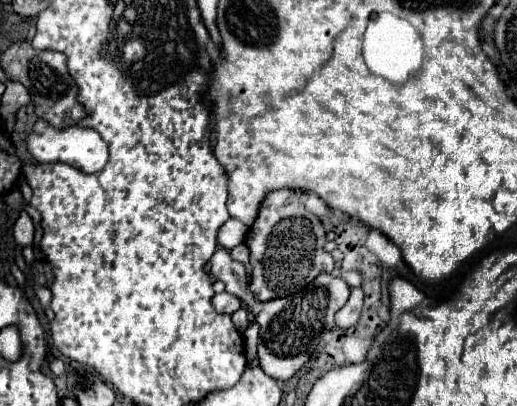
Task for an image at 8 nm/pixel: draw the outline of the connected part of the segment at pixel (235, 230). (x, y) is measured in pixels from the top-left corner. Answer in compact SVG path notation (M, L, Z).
M231 217L227 223L221 225L221 229L219 229L219 233L217 233L217 243L219 243L223 249L231 251L231 249L237 247L239 243L243 243L245 233L247 233L247 227L245 227L239 219Z

